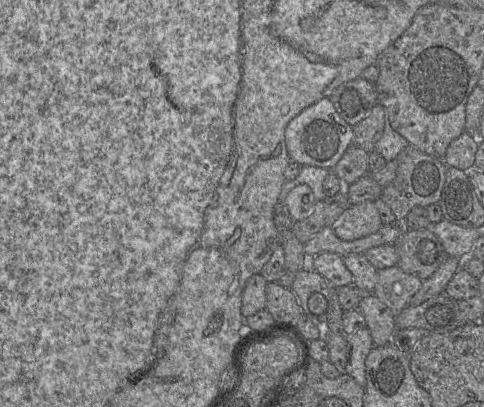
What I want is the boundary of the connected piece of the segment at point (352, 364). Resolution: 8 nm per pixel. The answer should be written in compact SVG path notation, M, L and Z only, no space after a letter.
M367 327L357 332L346 335L347 364L343 372L353 377L356 382L365 388L366 386L366 358L374 347L373 339Z

